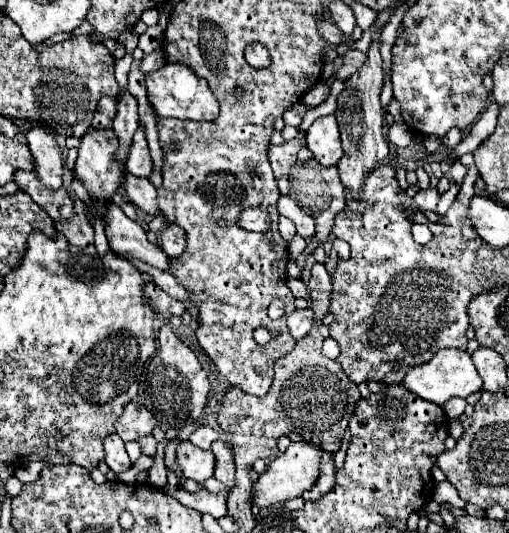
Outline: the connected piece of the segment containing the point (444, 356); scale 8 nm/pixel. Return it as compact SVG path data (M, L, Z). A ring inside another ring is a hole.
M457 349L439 351L429 363L423 363L423 365L409 369L409 373L403 381L403 387L409 393L413 393L425 401L431 401L435 405L443 405L451 397L469 397L471 393L481 391L481 385L483 385L483 381L479 377L471 357L465 351L457 351Z

